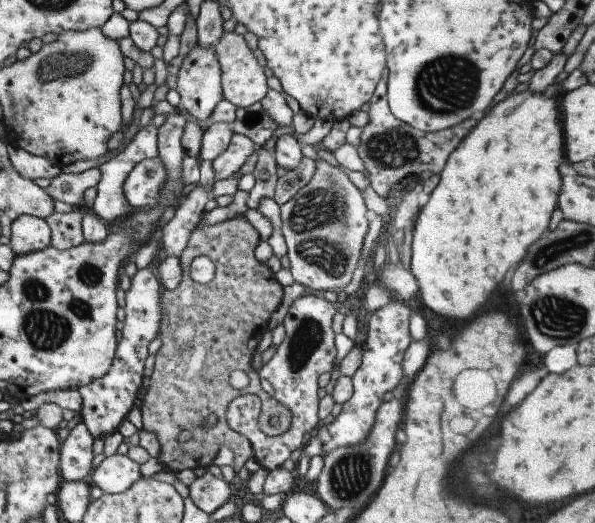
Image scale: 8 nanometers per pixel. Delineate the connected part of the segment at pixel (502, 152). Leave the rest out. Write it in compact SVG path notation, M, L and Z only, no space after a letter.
M524 89L524 91L512 92L500 103L496 103L482 121L478 121L478 125L466 135L466 139L461 141L456 149L448 156L445 166L439 173L440 181L432 190L429 201L423 205L420 213L413 224L413 242L411 257L411 272L416 278L419 285L418 297L424 303L423 311L426 313L426 307L436 311L438 315L446 317L446 319L454 319L454 321L468 321L472 319L478 311L482 311L486 307L486 303L490 301L494 289L500 285L500 281L504 279L506 271L516 265L528 251L528 247L544 233L544 229L550 223L552 211L556 209L558 196L563 184L563 178L558 173L558 167L566 162L565 143L563 136L563 127L561 126L560 108L556 107L556 100L550 97L548 93L535 92L534 90Z

